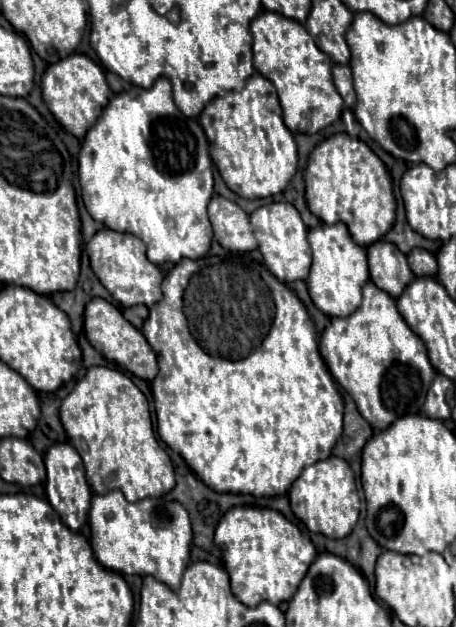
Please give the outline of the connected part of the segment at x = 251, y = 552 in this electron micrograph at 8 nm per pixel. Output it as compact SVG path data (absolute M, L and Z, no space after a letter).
M240 505L230 509L216 527L214 543L224 555L224 567L230 575L234 597L248 607L260 601L274 605L288 601L296 593L310 563L316 559L316 547L310 537L280 511L268 507Z

